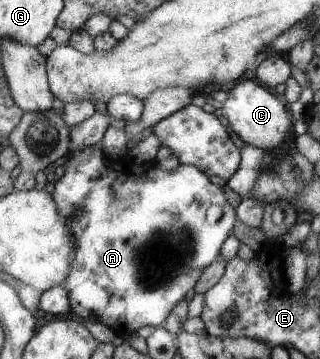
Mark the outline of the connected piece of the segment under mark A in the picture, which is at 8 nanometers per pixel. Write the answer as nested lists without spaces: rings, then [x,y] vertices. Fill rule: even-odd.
[[[99,144],[83,148],[82,150],[72,151],[70,156],[68,156],[68,163],[64,166],[65,173],[63,177],[56,182],[56,189],[53,195],[61,208],[61,213],[66,215],[66,218],[69,218],[71,222],[75,243],[78,247],[77,260],[73,264],[73,273],[65,284],[71,292],[73,311],[84,319],[101,322],[108,328],[126,337],[133,335],[142,327],[148,325],[155,327],[164,325],[165,319],[174,306],[184,299],[186,293],[191,288],[196,286],[197,278],[201,276],[202,270],[216,260],[224,240],[232,236],[232,228],[234,228],[234,222],[236,222],[237,212],[234,212],[234,208],[228,204],[228,200],[224,196],[224,188],[220,188],[220,185],[212,184],[212,180],[197,166],[180,164],[176,170],[166,171],[162,170],[155,162],[145,163],[144,165],[133,163],[132,166],[126,166],[126,168],[124,166],[122,168],[114,168],[114,162],[116,161],[105,155]],[[212,204],[219,204],[224,209],[222,217],[214,224],[206,221],[206,212],[208,212],[208,208]],[[78,208],[80,208],[81,212],[76,217],[74,214],[76,214]]]

